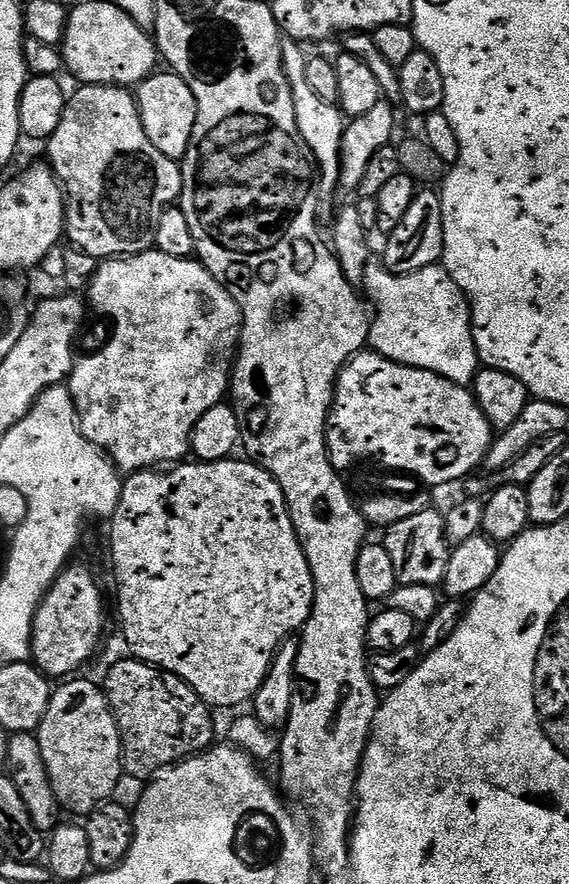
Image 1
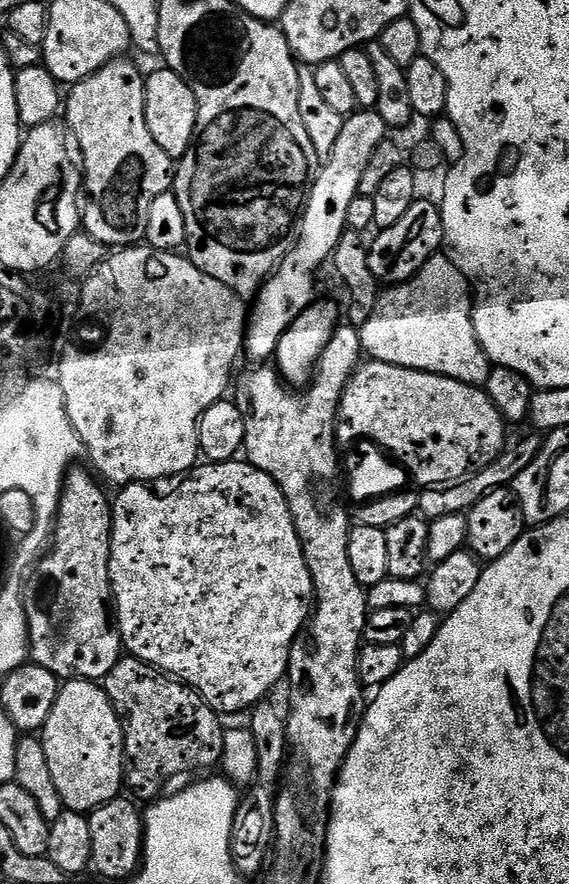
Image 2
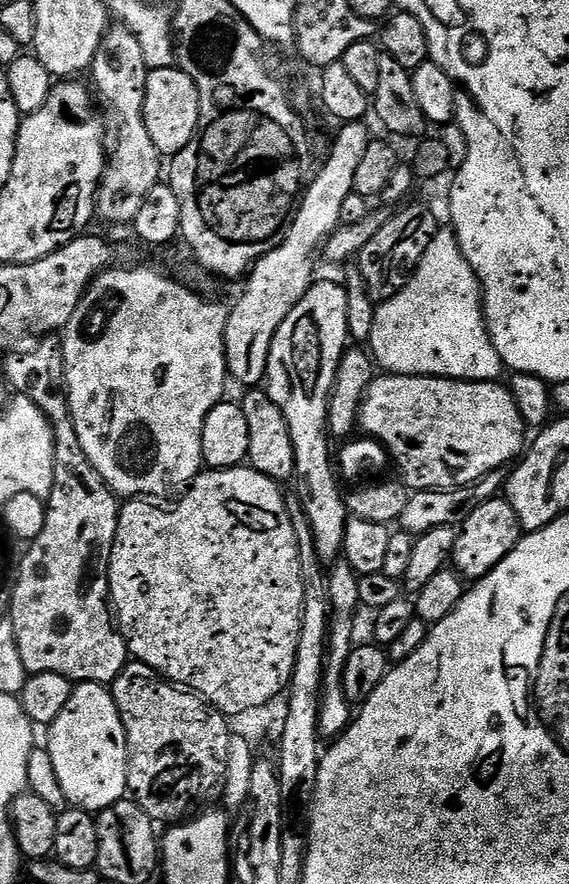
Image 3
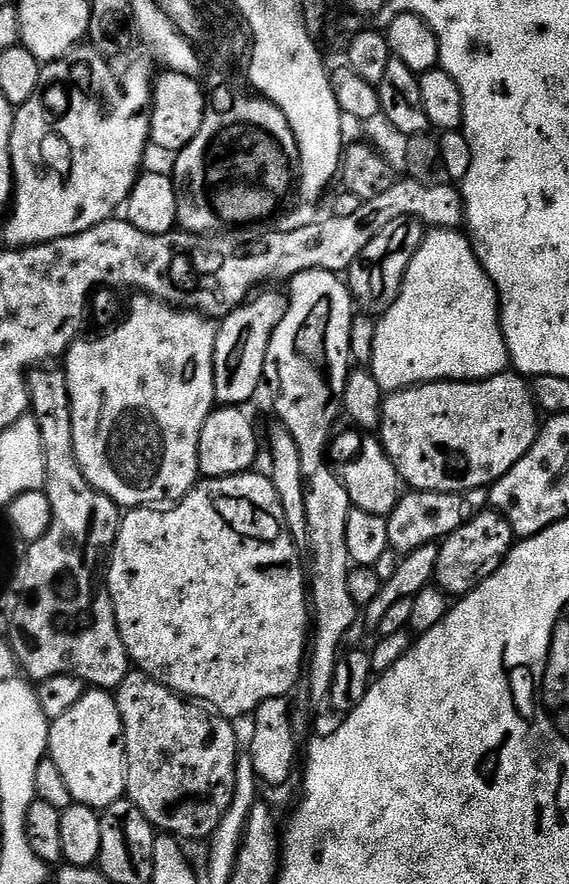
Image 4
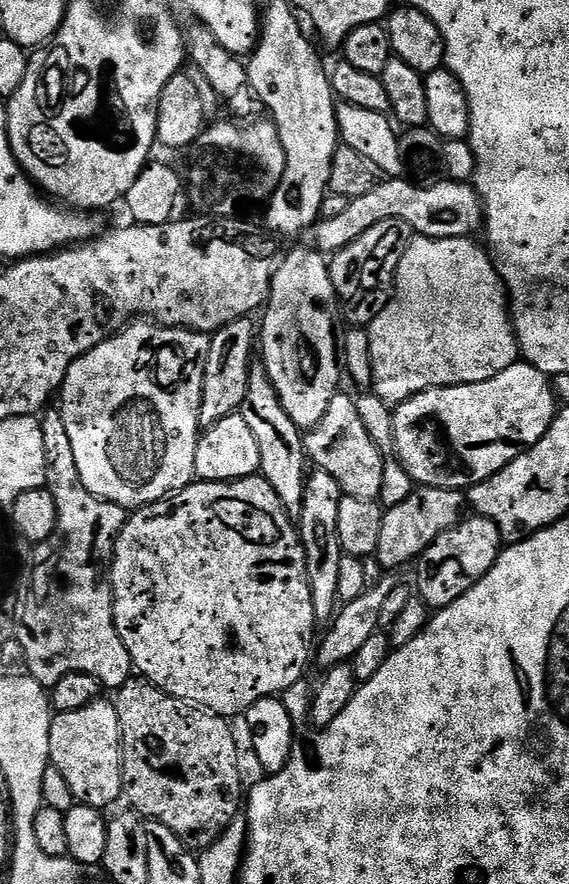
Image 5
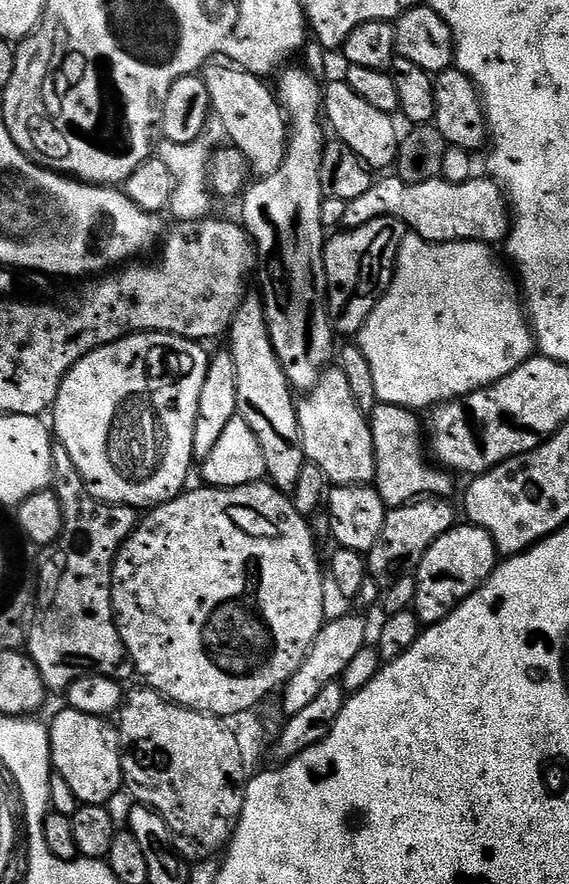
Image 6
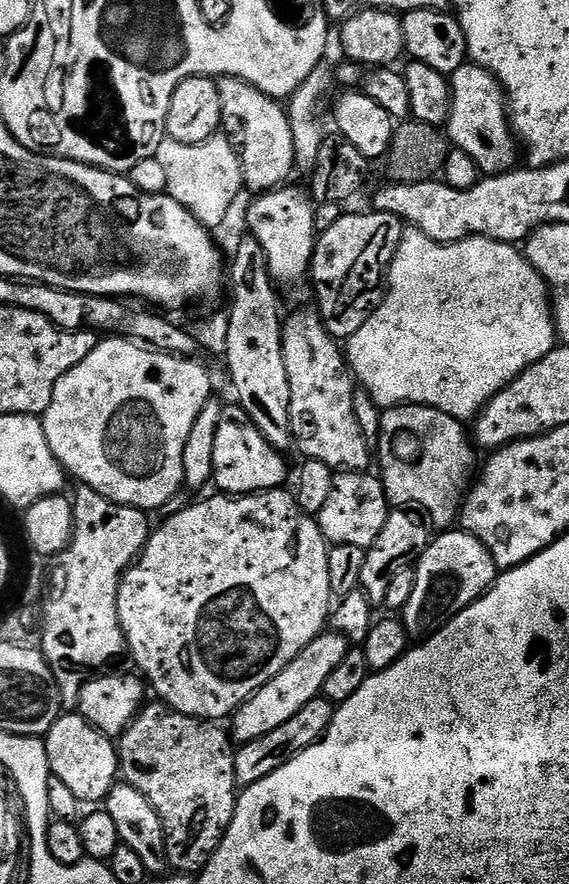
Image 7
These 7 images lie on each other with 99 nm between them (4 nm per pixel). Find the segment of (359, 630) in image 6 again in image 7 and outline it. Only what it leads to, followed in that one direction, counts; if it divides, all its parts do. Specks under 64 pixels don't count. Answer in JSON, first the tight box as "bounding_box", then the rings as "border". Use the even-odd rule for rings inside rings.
{"bounding_box":[230,630,349,744],"border":[[[325,630],[313,638],[310,646],[282,670],[266,686],[262,686],[244,704],[241,704],[230,717],[230,732],[240,744],[249,744],[254,738],[262,738],[262,734],[270,734],[270,730],[278,730],[282,722],[290,722],[306,702],[317,699],[323,693],[326,678],[330,678],[331,672],[346,658],[349,650],[348,640],[339,636],[337,632]]]}

